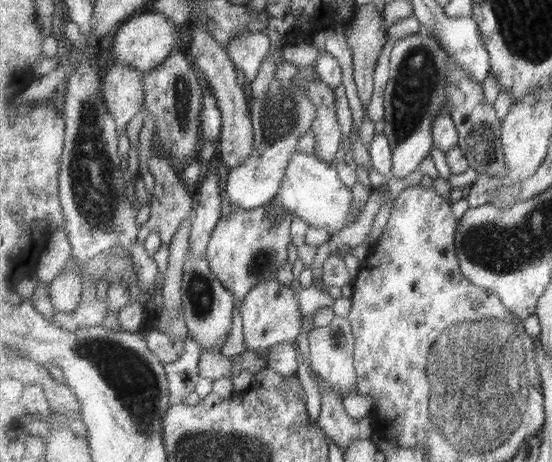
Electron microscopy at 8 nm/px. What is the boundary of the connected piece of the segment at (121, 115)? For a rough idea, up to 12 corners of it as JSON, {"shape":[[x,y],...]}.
{"shape":[[116,64],[104,73],[103,97],[126,133],[144,107],[145,72]]}

